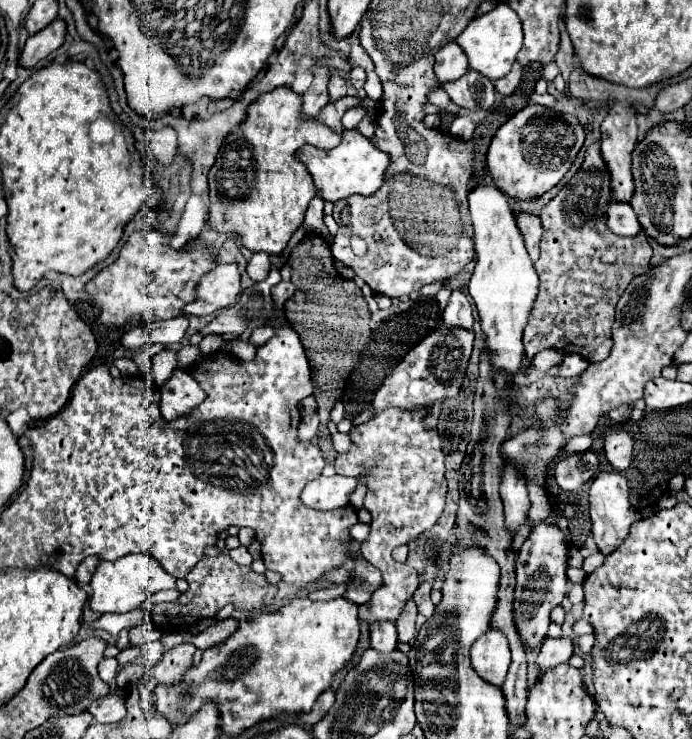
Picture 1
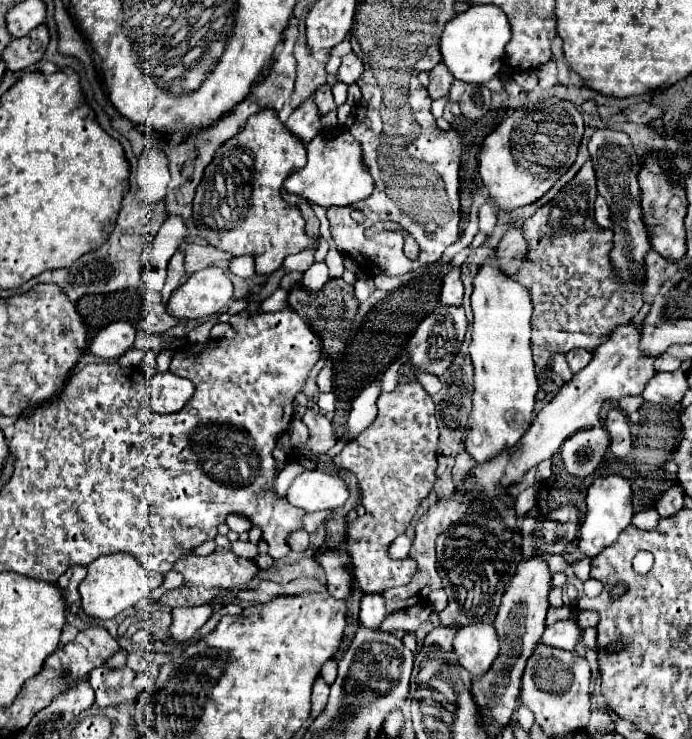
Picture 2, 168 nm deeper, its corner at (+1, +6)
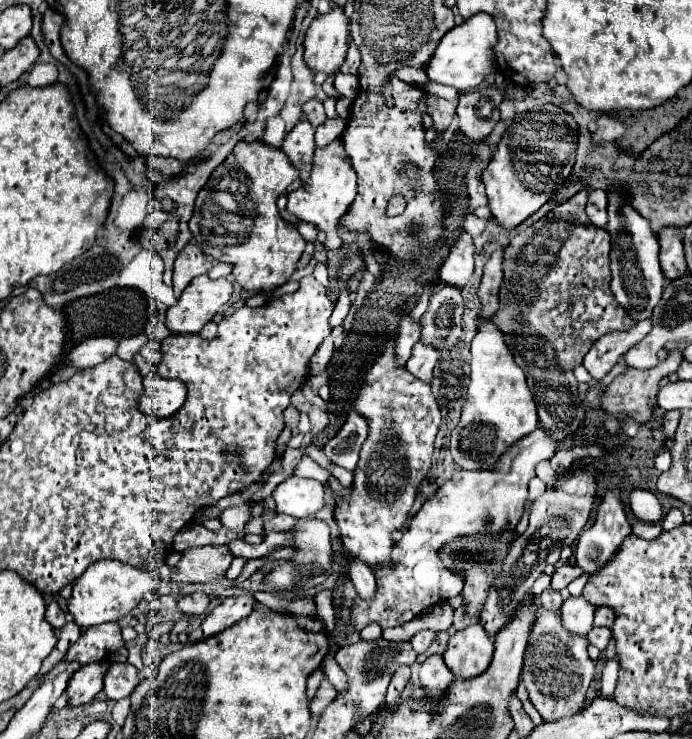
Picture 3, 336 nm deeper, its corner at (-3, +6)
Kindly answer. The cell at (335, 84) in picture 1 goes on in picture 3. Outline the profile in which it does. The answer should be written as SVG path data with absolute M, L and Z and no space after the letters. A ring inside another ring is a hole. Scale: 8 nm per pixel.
M312 99L312 101L306 101L302 111L304 111L304 119L306 119L306 121L310 121L314 127L318 127L318 125L322 125L322 123L326 121L324 105L322 105L320 101L316 101L316 99Z

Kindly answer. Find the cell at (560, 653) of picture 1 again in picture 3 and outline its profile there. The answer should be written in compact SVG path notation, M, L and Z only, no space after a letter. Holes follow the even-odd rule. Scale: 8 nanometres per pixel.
M582 595L568 597L564 601L564 605L562 605L562 621L564 621L564 627L570 633L588 635L588 631L592 629L594 611L596 611L596 607L590 601L586 601Z

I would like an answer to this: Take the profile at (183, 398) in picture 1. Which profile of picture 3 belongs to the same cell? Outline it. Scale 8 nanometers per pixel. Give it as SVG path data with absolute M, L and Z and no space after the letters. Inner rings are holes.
M158 373L144 377L144 393L140 395L138 409L154 417L170 417L186 399L186 387L176 379L162 379Z

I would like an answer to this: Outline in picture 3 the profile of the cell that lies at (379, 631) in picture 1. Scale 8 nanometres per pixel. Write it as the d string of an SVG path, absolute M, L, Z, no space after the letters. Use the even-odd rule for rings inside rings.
M348 557L348 577L352 579L356 591L360 593L360 597L368 599L370 593L374 593L374 571L368 569L368 565L364 565L364 561L356 561L356 557Z

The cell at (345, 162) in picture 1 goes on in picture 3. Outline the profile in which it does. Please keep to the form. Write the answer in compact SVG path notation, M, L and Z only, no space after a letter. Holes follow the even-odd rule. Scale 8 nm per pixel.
M336 139L330 145L316 149L314 153L314 165L312 165L312 175L308 183L304 183L300 189L288 193L288 213L294 215L300 221L312 223L316 229L326 233L326 247L338 249L342 247L342 241L336 233L336 225L340 217L348 211L356 197L356 171L352 165L346 161L346 153L342 147L342 141Z

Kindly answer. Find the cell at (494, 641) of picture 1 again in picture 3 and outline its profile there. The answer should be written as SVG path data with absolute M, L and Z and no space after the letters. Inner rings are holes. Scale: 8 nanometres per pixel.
M470 625L456 631L444 651L444 663L460 679L472 679L488 669L494 653L494 643L482 629L482 625Z

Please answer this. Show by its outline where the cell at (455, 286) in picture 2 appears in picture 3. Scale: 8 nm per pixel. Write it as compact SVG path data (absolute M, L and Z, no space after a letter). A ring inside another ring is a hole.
M464 231L458 241L452 245L448 257L440 267L440 277L444 283L464 287L464 283L474 273L474 241Z

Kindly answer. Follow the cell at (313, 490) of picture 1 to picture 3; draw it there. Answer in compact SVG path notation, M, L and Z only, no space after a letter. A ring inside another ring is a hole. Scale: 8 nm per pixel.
M290 477L274 489L272 497L278 513L286 513L296 519L314 517L314 513L324 507L324 485L314 479Z

